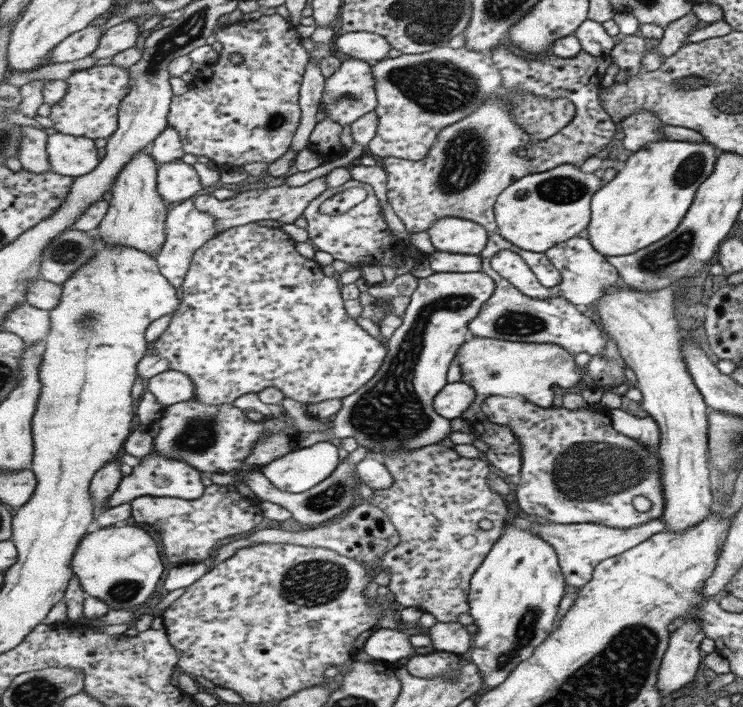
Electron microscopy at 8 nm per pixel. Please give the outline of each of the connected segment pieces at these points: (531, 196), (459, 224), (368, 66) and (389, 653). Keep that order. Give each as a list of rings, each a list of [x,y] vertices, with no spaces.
[[[573,164],[525,176],[498,197],[497,233],[517,246],[518,251],[531,253],[545,253],[557,244],[585,235],[592,220],[592,198],[603,185],[598,172],[583,172]]]
[[[453,217],[441,218],[428,233],[439,251],[476,255],[485,250],[491,235],[478,222]]]
[[[350,59],[343,62],[343,65],[331,78],[325,80],[325,94],[321,103],[325,117],[331,118],[342,126],[353,125],[353,122],[364,117],[365,114],[375,111],[378,106],[376,84],[377,79],[373,71],[373,63],[363,60]]]
[[[380,628],[365,643],[364,652],[374,661],[387,661],[397,664],[398,660],[415,655],[415,646],[411,644],[411,634],[397,629]]]

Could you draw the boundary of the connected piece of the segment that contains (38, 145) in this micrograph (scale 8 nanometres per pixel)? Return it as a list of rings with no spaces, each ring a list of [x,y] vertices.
[[[23,126],[22,128],[24,128],[24,138],[21,142],[21,152],[19,152],[19,161],[22,166],[33,174],[53,171],[49,162],[49,134],[43,132],[43,129],[37,130],[37,128]]]

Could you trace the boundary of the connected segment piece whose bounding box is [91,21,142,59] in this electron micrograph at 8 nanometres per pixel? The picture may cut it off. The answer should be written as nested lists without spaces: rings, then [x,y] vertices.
[[[125,22],[118,26],[112,27],[103,34],[99,49],[91,56],[94,58],[115,57],[117,54],[134,48],[139,42],[142,26],[137,22]]]

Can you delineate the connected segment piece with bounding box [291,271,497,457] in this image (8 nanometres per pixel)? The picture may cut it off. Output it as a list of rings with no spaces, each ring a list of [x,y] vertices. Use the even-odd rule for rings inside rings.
[[[482,272],[469,273],[433,273],[427,278],[419,278],[419,286],[411,296],[411,304],[405,311],[400,327],[392,337],[386,341],[389,349],[387,359],[376,377],[367,382],[363,388],[351,396],[343,399],[343,408],[332,418],[333,425],[319,432],[297,433],[291,442],[291,447],[301,450],[313,446],[317,442],[331,440],[331,438],[355,438],[361,446],[371,450],[372,457],[381,452],[391,454],[397,450],[417,450],[437,443],[448,443],[453,434],[453,422],[437,413],[435,398],[447,386],[448,372],[455,363],[461,346],[469,334],[470,323],[480,314],[488,300],[497,288],[493,276]]]

